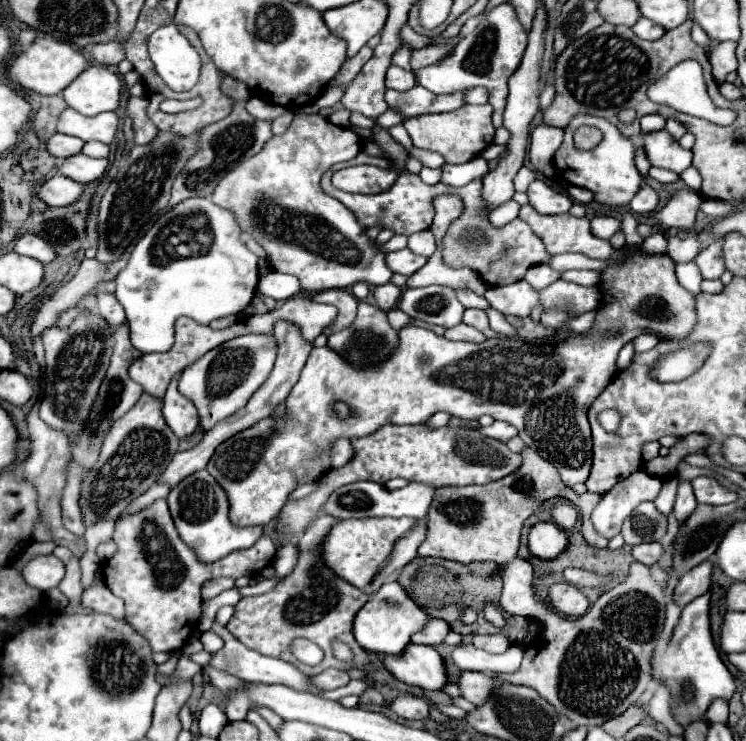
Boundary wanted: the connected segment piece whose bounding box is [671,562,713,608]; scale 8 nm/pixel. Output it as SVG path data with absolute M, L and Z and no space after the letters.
M705 562L705 564L699 564L697 568L689 570L673 588L673 602L677 606L687 606L691 600L695 600L697 596L705 594L707 588L709 588L709 582L711 582L711 568L713 564L711 562Z

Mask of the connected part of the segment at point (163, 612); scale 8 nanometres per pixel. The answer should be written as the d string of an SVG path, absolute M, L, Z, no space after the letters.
M163 498L155 500L151 506L139 510L135 514L117 518L113 542L117 544L117 552L101 564L103 582L111 588L111 592L115 596L123 598L125 616L127 616L129 624L133 624L133 628L139 628L139 632L149 640L153 652L177 652L183 648L183 644L195 630L193 620L199 620L199 616L201 616L201 586L203 586L203 582L207 582L209 578L217 578L217 576L239 578L243 574L257 574L259 570L263 570L265 566L269 566L273 562L275 552L277 552L275 542L269 536L261 536L251 548L237 550L213 564L201 564L193 556L193 550L189 546L185 546L181 542L181 538L177 536L177 530L173 526L173 520L171 520L171 514L167 508L167 500L163 500Z

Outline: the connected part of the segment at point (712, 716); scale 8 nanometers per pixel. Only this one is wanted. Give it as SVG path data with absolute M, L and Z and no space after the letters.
M715 700L711 706L709 706L709 712L705 714L705 718L713 724L727 724L729 718L729 706L728 702L724 700Z

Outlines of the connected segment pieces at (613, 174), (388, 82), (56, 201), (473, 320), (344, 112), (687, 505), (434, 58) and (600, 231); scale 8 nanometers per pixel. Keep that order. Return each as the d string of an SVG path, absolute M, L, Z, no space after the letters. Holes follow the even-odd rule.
M579 114L579 116L573 116L569 126L565 128L565 140L563 140L561 148L555 154L555 166L567 182L591 190L595 194L597 202L607 204L607 206L627 206L631 202L631 198L639 192L641 184L643 184L643 176L635 168L633 156L635 156L635 150L633 150L631 140L623 138L609 120L605 120L601 116L591 116L591 114ZM579 126L599 128L603 132L603 142L599 146L591 148L591 150L575 148L573 132Z
M391 66L387 70L387 78L385 78L385 86L391 88L391 90L397 90L397 92L405 92L405 90L411 90L415 86L415 76L413 72L405 72L397 66Z
M55 174L53 178L45 180L39 186L37 198L49 206L65 206L65 204L73 204L73 200L77 200L81 190L83 190L81 184L77 184L75 180L69 180L61 174Z
M465 312L463 322L469 324L469 326L473 326L473 328L477 328L477 330L483 332L487 338L497 336L495 332L491 332L491 328L489 328L489 320L487 320L487 314L485 314L485 312Z
M337 108L331 116L329 116L329 120L335 124L335 126L349 126L349 110L347 108Z
M679 480L679 488L677 488L677 500L673 506L673 514L677 516L677 520L685 520L685 516L689 516L689 512L693 512L697 506L695 496L693 496L693 488L689 484L689 480Z
M427 46L427 48L421 48L421 50L413 50L413 54L411 54L411 68L413 68L413 70L419 70L419 68L423 68L423 66L435 64L435 62L439 62L449 50L451 50L451 46Z
M595 216L591 220L591 232L603 240L609 240L619 228L621 228L621 220L611 216Z

